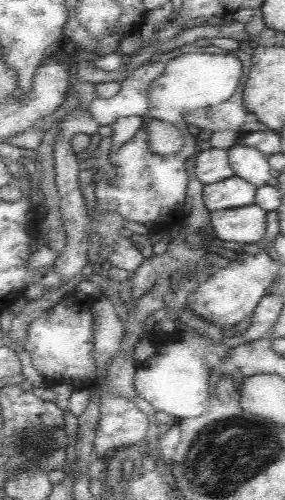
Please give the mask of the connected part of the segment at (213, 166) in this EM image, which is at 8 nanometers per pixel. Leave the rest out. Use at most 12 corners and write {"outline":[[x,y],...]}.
{"outline":[[228,150],[197,152],[194,175],[203,184],[234,175]]}

